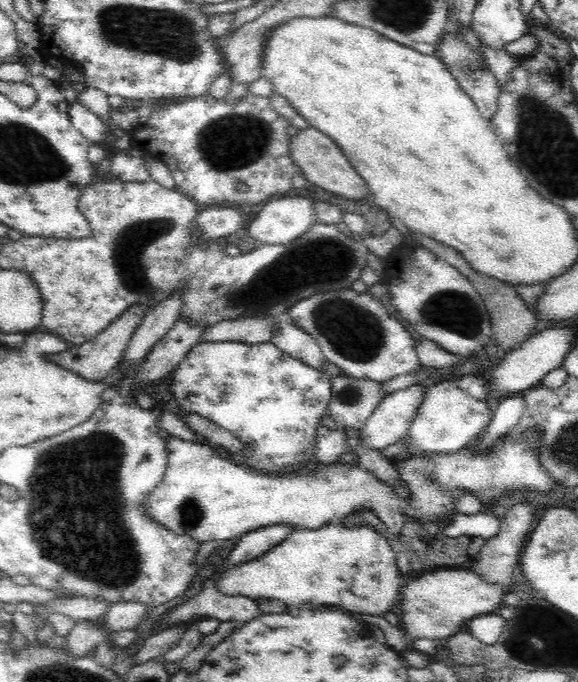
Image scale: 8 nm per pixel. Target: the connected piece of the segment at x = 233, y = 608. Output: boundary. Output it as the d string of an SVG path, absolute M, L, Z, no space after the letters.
M210 578L194 598L171 609L164 615L162 622L173 627L187 623L192 616L205 616L220 621L235 620L246 624L251 622L250 618L256 618L258 614L260 610L256 600L241 595L223 594L217 588L217 582Z

